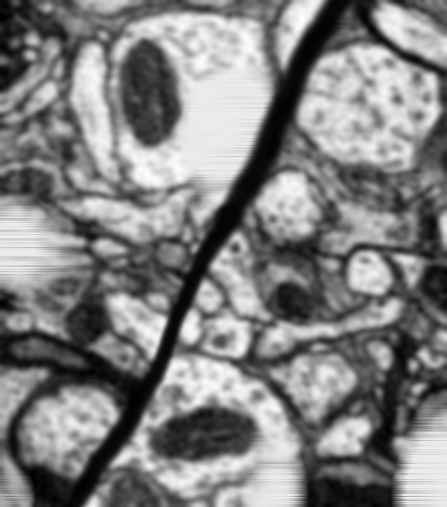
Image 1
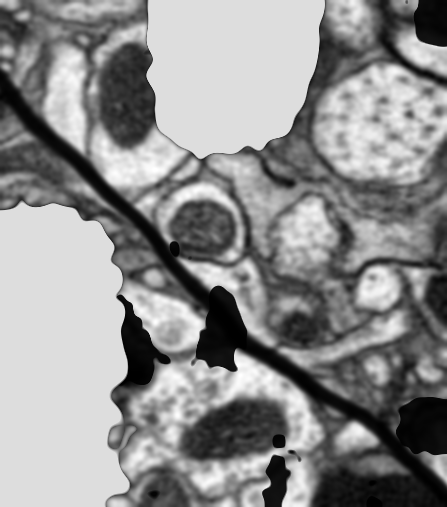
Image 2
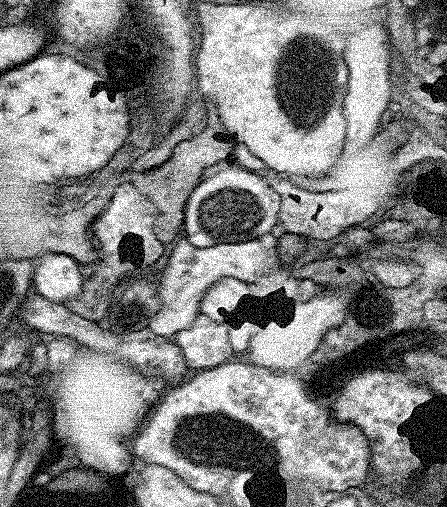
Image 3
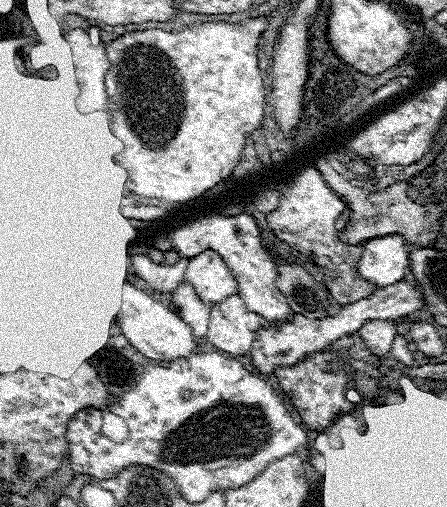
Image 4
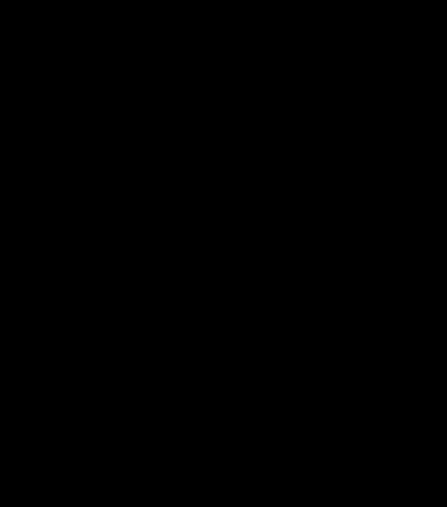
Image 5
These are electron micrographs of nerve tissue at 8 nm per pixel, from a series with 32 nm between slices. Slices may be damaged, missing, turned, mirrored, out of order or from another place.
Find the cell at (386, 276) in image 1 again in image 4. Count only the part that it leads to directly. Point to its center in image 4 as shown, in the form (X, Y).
(385, 259)

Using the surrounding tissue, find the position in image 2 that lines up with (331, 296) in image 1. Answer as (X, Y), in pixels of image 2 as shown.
(335, 317)

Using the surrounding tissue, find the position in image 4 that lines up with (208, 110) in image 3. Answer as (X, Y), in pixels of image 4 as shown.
(255, 140)

